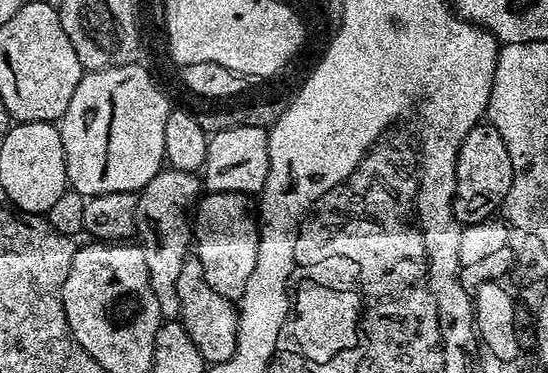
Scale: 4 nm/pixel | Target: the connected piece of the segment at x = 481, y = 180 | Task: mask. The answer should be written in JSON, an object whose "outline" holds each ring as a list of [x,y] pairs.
{"outline":[[[487,121],[477,123],[474,129],[466,133],[462,145],[456,154],[456,197],[454,206],[456,208],[456,220],[461,225],[478,223],[489,220],[503,208],[506,197],[510,193],[510,185],[514,177],[514,169],[510,161],[510,153],[506,153],[506,145],[502,137],[498,137],[498,129]]]}

